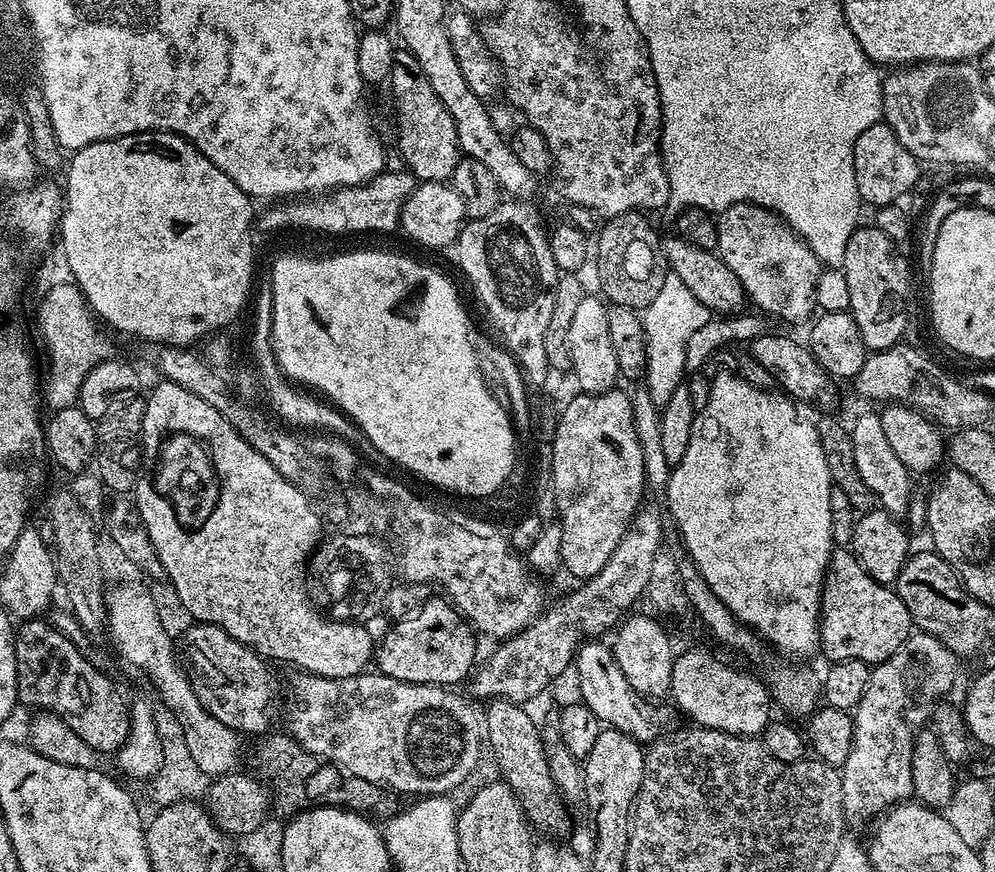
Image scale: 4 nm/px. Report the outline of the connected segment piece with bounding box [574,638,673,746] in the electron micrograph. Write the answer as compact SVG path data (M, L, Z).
M589 639L580 645L574 657L574 672L576 668L576 676L580 679L579 699L600 719L601 725L616 728L624 736L633 736L642 746L651 745L673 727L673 709L668 709L664 702L653 702L647 696L639 696L634 686L626 682L626 674L622 674L613 649L600 643L604 642Z

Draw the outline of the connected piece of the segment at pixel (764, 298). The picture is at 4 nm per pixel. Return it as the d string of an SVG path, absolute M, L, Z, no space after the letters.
M735 204L733 208L719 213L716 229L716 248L720 259L734 270L747 299L751 303L753 300L761 308L756 307L761 313L777 316L780 320L805 321L813 315L816 283L822 265L814 250L810 250L807 242L788 225L787 220L757 204Z

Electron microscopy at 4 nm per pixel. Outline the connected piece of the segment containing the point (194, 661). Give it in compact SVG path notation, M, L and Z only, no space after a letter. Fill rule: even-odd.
M192 622L179 637L178 652L179 655L180 652L184 655L183 667L190 670L194 694L209 714L239 734L245 734L245 732L264 734L269 731L268 723L272 720L272 672L268 669L270 664L265 657L255 652L253 648L247 648L230 634L226 634L226 630L213 624L199 622Z

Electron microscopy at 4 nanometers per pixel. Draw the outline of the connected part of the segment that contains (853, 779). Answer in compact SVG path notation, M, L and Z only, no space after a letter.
M916 630L902 647L890 654L880 664L875 665L869 674L869 684L861 702L854 709L854 746L850 758L846 758L842 769L842 794L844 795L844 818L849 825L860 824L863 820L875 821L877 817L905 803L912 796L912 747L916 733L933 719L937 705L956 684L956 653L950 651L936 636Z

